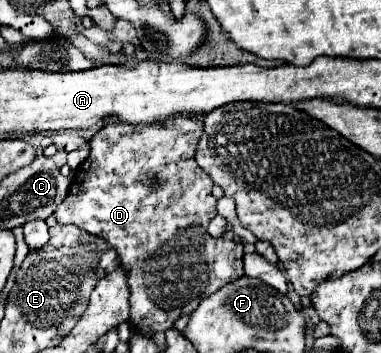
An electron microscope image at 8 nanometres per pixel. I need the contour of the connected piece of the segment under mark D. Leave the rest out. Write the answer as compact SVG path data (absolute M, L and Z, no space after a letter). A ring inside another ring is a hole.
M110 118L106 122L104 128L100 128L92 138L90 138L90 156L78 166L76 176L70 184L68 196L66 200L56 208L56 218L60 224L74 224L94 236L106 238L120 254L120 262L126 270L128 276L128 286L130 286L130 318L132 322L136 322L136 326L144 326L144 330L148 330L148 334L156 334L156 332L164 332L166 328L170 328L174 324L174 320L152 320L152 316L160 310L182 310L182 314L192 314L198 304L208 298L210 294L214 294L218 288L222 288L224 284L244 276L242 270L242 244L236 242L220 242L218 238L212 238L208 234L208 222L216 216L216 198L212 196L212 178L196 164L195 156L198 146L198 140L204 132L204 120L202 118L172 118L172 122L164 122L164 126L128 126L124 122L120 122L118 118Z

